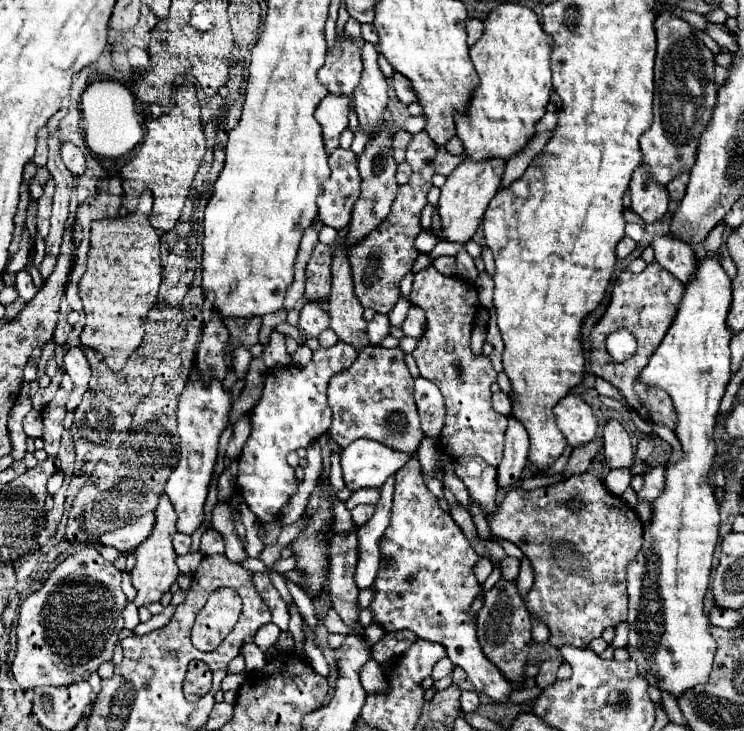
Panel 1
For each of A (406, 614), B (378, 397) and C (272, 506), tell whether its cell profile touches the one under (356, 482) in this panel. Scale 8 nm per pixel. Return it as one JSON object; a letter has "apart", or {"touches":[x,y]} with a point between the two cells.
{"A":{"touches":[402,465]},"B":{"touches":[378,442]},"C":"apart"}

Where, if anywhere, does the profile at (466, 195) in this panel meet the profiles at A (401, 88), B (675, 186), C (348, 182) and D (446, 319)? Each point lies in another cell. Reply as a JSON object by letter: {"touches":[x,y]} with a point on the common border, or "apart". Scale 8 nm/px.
{"A":"apart","B":"apart","C":"apart","D":"apart"}

